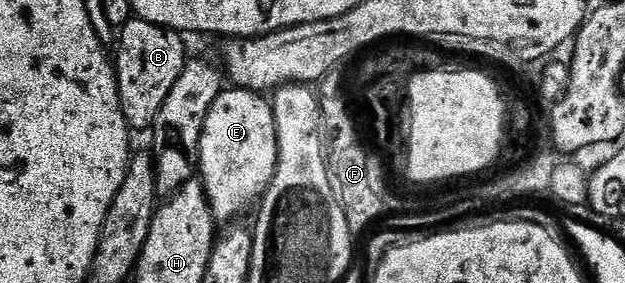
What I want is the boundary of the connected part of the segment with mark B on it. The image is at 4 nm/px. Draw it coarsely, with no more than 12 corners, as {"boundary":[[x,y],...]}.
{"boundary":[[135,16],[114,69],[124,119],[151,130],[190,54],[177,31]]}

